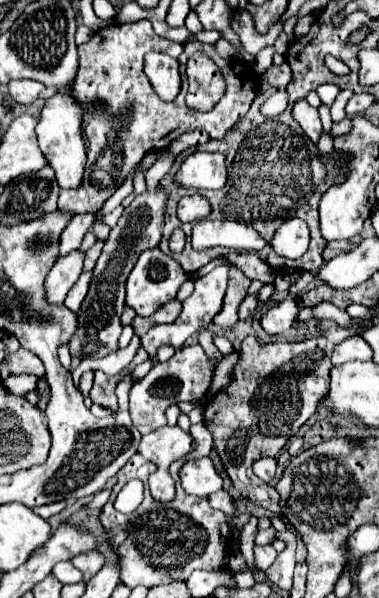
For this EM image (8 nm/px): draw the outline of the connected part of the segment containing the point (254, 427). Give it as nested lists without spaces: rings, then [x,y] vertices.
[[[333,325],[325,335],[317,337],[317,339],[309,339],[303,343],[267,343],[267,345],[259,345],[259,341],[253,335],[245,337],[241,343],[241,361],[235,369],[233,383],[227,389],[219,391],[217,397],[205,409],[205,427],[213,435],[213,445],[217,449],[217,453],[221,455],[221,461],[223,461],[229,477],[233,479],[235,489],[241,493],[241,497],[251,499],[255,505],[269,509],[271,513],[275,513],[277,517],[281,517],[285,521],[287,529],[297,535],[297,561],[299,563],[305,561],[307,547],[305,547],[301,535],[295,531],[295,527],[283,517],[281,507],[279,507],[279,493],[275,491],[275,487],[257,479],[253,475],[251,465],[261,457],[277,457],[279,451],[285,447],[285,443],[289,441],[289,437],[293,437],[299,431],[299,427],[315,413],[317,405],[323,401],[323,397],[327,397],[331,353],[337,343],[341,343],[343,339],[347,339],[353,333],[355,333],[355,329],[343,329],[339,325]]]

